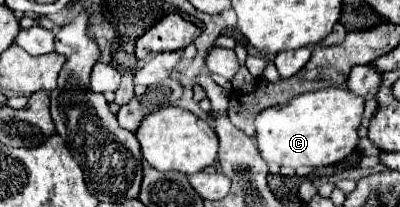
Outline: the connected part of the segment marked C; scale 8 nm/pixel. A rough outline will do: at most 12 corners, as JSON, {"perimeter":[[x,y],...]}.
{"perimeter":[[302,93],[254,119],[262,159],[322,167],[356,149],[364,99]]}

